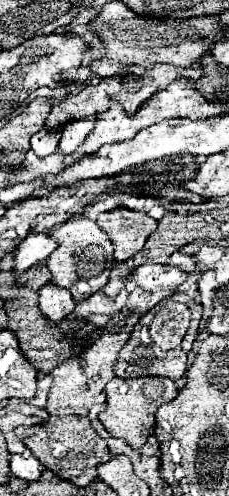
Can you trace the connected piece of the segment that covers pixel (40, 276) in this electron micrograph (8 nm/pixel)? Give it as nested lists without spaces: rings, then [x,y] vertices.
[[[37,264],[31,270],[27,270],[23,276],[19,276],[19,284],[21,286],[27,286],[31,290],[39,290],[49,280],[51,280],[51,272],[47,270],[45,264]]]

